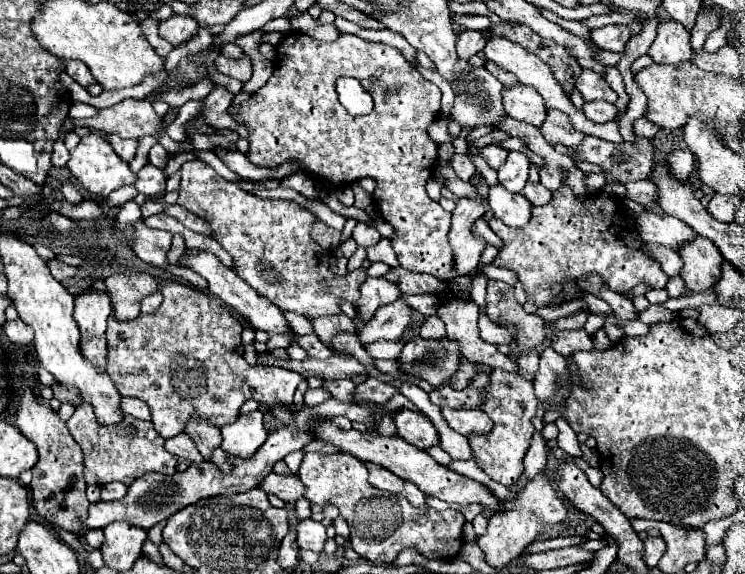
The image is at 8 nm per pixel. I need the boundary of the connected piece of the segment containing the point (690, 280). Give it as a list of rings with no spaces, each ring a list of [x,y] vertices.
[[[695,235],[675,251],[683,259],[683,269],[679,275],[689,289],[703,291],[713,287],[715,279],[719,279],[719,263],[723,261],[723,257],[709,239]]]

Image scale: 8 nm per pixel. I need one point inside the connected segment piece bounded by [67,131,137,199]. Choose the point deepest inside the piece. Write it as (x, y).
(93, 163)

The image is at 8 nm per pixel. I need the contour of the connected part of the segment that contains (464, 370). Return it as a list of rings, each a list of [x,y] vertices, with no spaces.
[[[463,363],[463,365],[459,365],[459,369],[457,369],[457,373],[455,373],[455,377],[453,379],[449,379],[447,383],[451,383],[451,385],[455,385],[455,389],[463,389],[463,385],[467,385],[467,381],[479,371],[479,369],[483,369],[483,371],[487,371],[487,373],[491,373],[491,367],[481,367],[481,365],[471,365],[471,363]]]

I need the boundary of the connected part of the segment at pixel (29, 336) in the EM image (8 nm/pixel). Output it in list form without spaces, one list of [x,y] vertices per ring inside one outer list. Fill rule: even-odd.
[[[21,319],[17,321],[7,321],[3,325],[7,337],[11,339],[11,343],[15,343],[17,347],[27,347],[33,343],[33,329],[29,325],[25,325]]]

